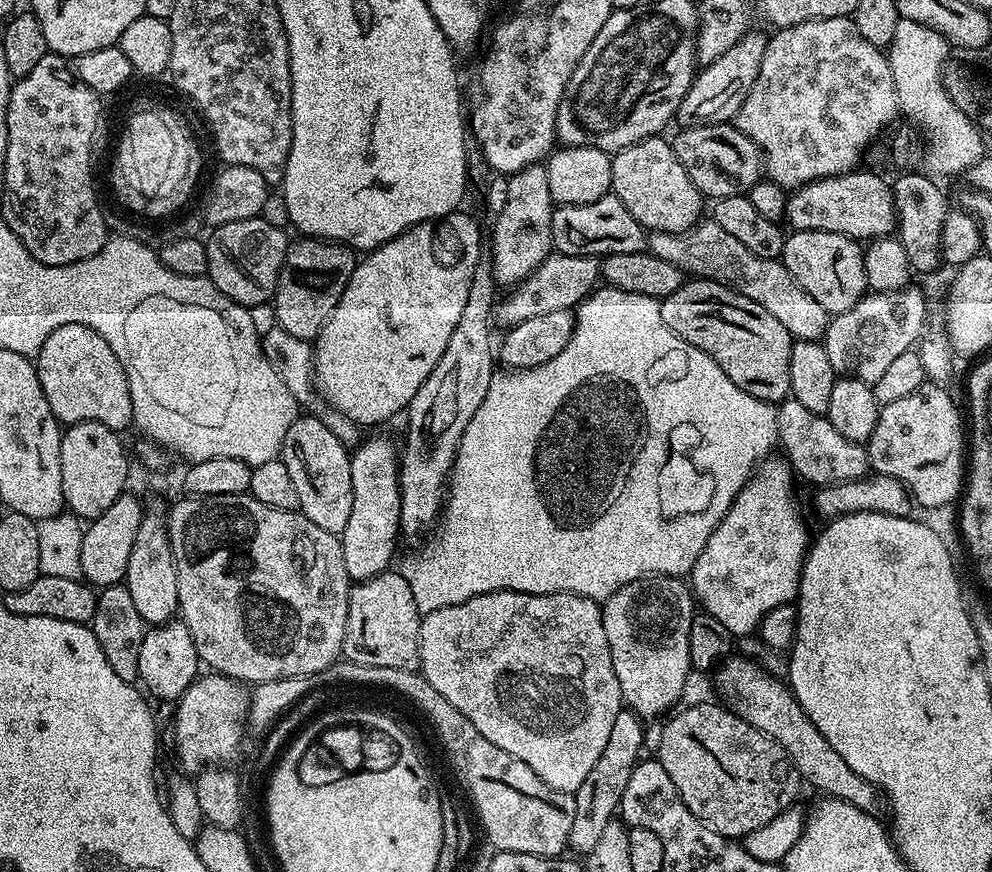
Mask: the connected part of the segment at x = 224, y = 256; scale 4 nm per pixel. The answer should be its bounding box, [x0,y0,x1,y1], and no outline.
[206,218,289,306]

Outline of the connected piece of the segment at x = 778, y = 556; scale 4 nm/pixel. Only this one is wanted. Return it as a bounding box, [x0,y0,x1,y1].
[690,459,810,638]

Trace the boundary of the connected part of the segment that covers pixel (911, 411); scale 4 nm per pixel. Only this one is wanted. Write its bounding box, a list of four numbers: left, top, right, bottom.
[867,382,966,508]

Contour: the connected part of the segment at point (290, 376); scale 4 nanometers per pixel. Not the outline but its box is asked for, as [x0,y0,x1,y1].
[260,327,362,450]

